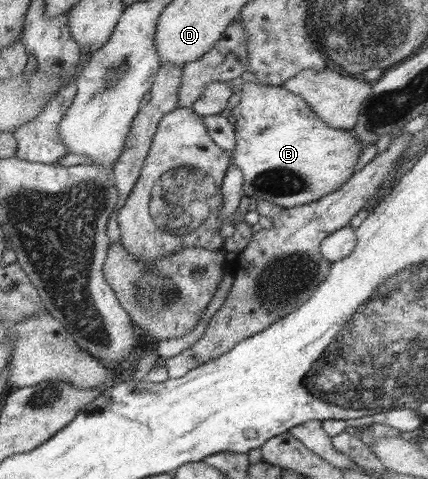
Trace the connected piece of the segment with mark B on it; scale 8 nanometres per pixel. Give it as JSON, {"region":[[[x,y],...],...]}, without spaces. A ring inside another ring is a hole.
{"region":[[[246,79],[237,95],[238,103],[230,109],[236,120],[233,128],[236,142],[229,164],[240,168],[242,192],[252,202],[262,199],[284,208],[300,206],[335,191],[352,175],[362,146],[351,130],[333,130],[325,126],[300,96],[289,93],[283,86],[260,85]]]}

